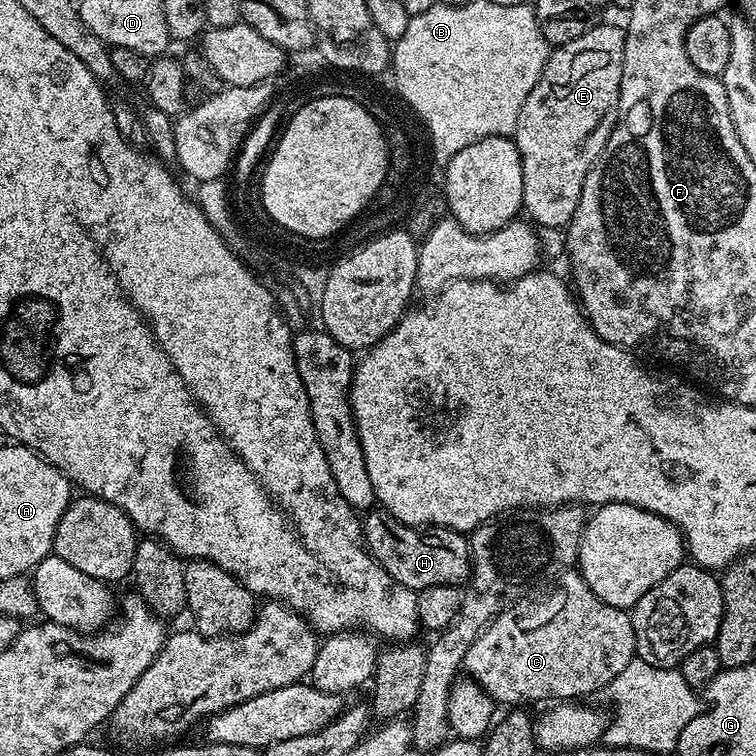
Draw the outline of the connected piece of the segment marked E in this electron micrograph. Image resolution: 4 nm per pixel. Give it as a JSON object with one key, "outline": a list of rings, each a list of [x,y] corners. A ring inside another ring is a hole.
{"outline":[[[593,23],[582,35],[578,38],[574,38],[574,42],[566,42],[565,44],[553,47],[548,61],[546,62],[546,66],[542,70],[542,74],[534,86],[534,90],[530,90],[530,94],[522,106],[522,114],[518,114],[514,139],[516,142],[516,149],[520,152],[520,161],[522,162],[523,211],[525,213],[529,212],[529,214],[533,216],[531,219],[535,221],[541,229],[543,229],[542,227],[560,228],[560,230],[567,229],[569,222],[572,221],[574,210],[578,206],[578,198],[582,198],[582,186],[584,185],[586,174],[602,154],[602,150],[606,146],[606,142],[614,130],[616,119],[620,113],[620,83],[622,82],[622,62],[624,61],[624,34],[625,29],[621,27],[621,25],[619,28],[616,24]]]}

